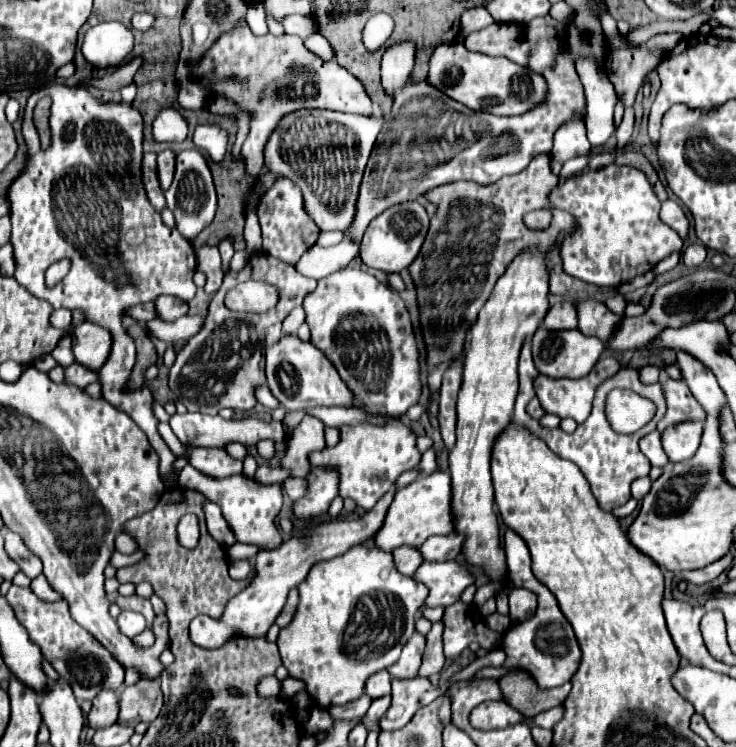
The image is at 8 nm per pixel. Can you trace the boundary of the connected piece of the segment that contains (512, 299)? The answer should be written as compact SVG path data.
M520 253L506 273L498 279L490 299L480 309L476 323L470 329L470 347L464 359L464 381L458 393L458 427L456 447L450 451L450 475L452 475L452 513L456 513L456 531L466 535L464 555L472 565L484 565L492 579L500 579L506 573L506 555L498 539L498 517L494 513L494 489L490 477L492 445L500 431L512 421L514 401L518 393L518 355L522 343L534 335L544 315L548 313L548 269L544 257L538 253Z

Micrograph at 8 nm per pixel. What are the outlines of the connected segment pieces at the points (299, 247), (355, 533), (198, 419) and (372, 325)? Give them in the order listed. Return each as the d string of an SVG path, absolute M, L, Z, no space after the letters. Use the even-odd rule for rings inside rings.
M280 177L278 183L266 191L258 205L258 217L262 225L262 249L270 255L276 255L284 263L298 263L298 259L318 241L320 229L312 223L312 217L304 211L304 197L300 187L296 187L290 179Z
M392 487L392 491L388 491L374 505L374 509L364 513L364 517L360 517L360 519L354 519L354 521L328 521L328 523L310 525L310 527L304 527L304 529L296 531L280 547L270 549L270 551L260 551L256 555L258 575L254 577L254 581L242 593L238 593L234 599L230 599L222 619L212 619L212 617L206 617L206 615L198 615L190 623L190 639L196 645L204 647L204 649L218 649L226 641L230 641L236 633L242 633L246 637L264 637L268 633L270 625L276 621L276 615L280 615L280 611L282 611L282 607L288 599L290 589L298 587L306 579L306 575L308 575L308 571L314 563L344 555L348 549L356 547L356 545L362 545L364 541L374 539L374 533L380 531L380 527L384 525L384 517L388 513L388 507L390 507L394 495L396 495L396 487Z
M186 413L186 415L172 415L170 417L170 427L174 431L174 435L182 441L182 443L192 443L194 447L224 447L228 441L240 441L244 445L254 445L260 439L272 439L272 441L282 441L284 439L284 431L282 431L282 423L280 421L258 421L258 419L244 419L244 421L226 421L220 415L212 417L212 415L202 415L202 413Z
M346 267L326 279L320 279L318 287L304 297L302 307L306 311L306 323L310 325L312 331L312 343L332 361L342 381L352 391L354 397L352 407L362 409L364 413L370 415L388 415L396 419L418 403L422 395L420 361L418 361L420 353L418 353L410 315L398 291L378 281L368 271Z

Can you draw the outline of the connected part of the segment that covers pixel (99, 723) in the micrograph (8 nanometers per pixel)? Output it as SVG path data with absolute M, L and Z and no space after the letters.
M104 689L92 701L92 711L88 713L88 727L102 729L110 727L118 719L118 695L112 689Z

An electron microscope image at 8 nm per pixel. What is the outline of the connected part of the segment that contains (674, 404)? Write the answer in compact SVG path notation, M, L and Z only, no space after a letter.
M662 377L660 385L664 387L666 397L666 415L658 423L658 431L664 431L668 425L682 423L682 421L704 421L706 413L696 403L694 395L688 391L684 381L674 381L670 377Z

